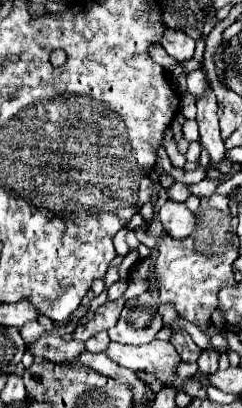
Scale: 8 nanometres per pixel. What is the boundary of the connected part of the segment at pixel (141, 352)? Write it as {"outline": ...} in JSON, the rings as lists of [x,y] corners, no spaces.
{"outline":[[[155,339],[139,347],[111,343],[107,349],[107,355],[121,367],[157,375],[155,379],[165,387],[171,387],[177,383],[177,365],[181,363],[181,357],[177,355],[175,347],[169,341]]]}

